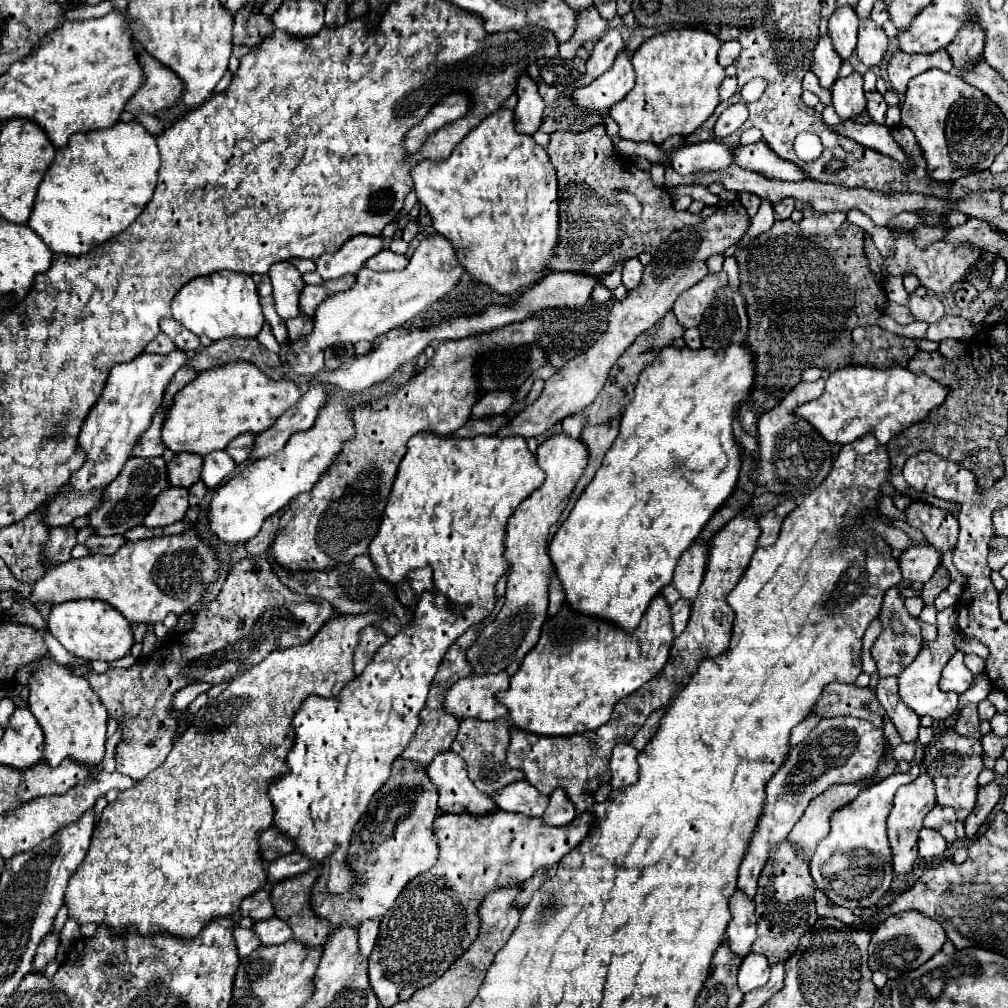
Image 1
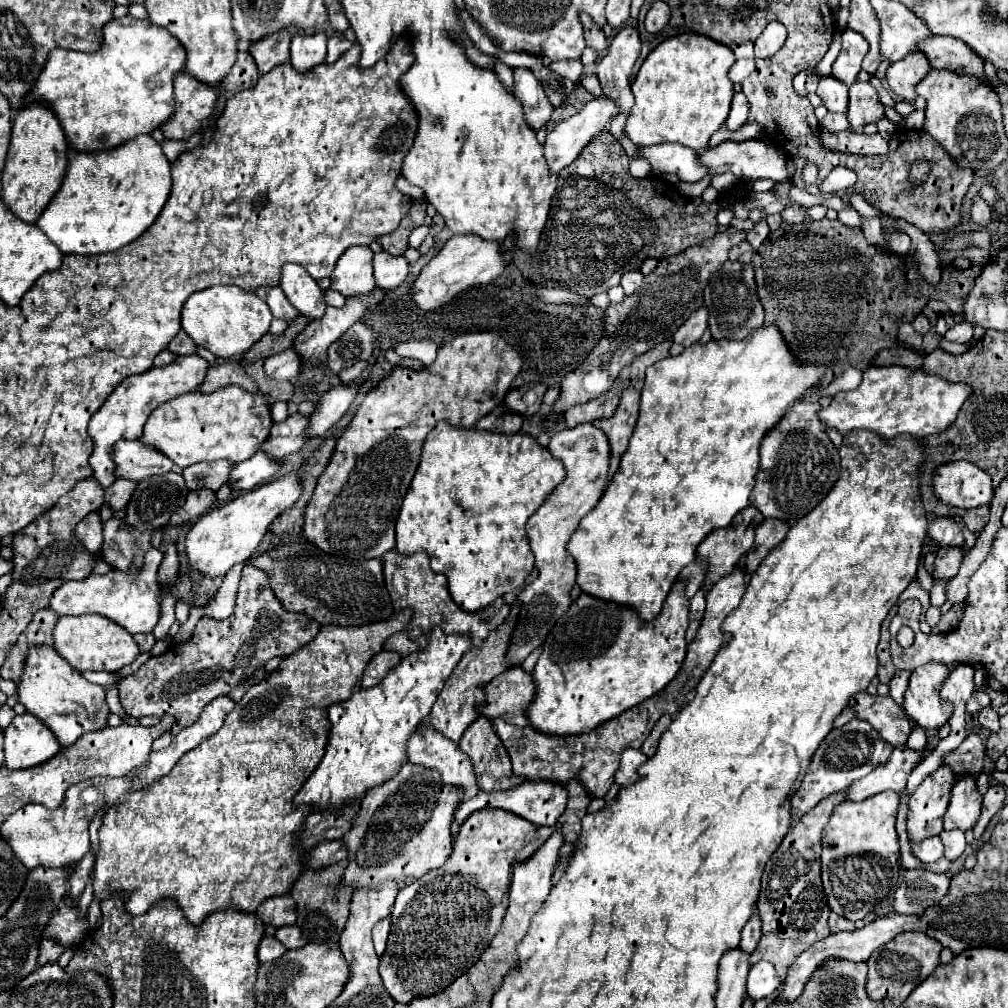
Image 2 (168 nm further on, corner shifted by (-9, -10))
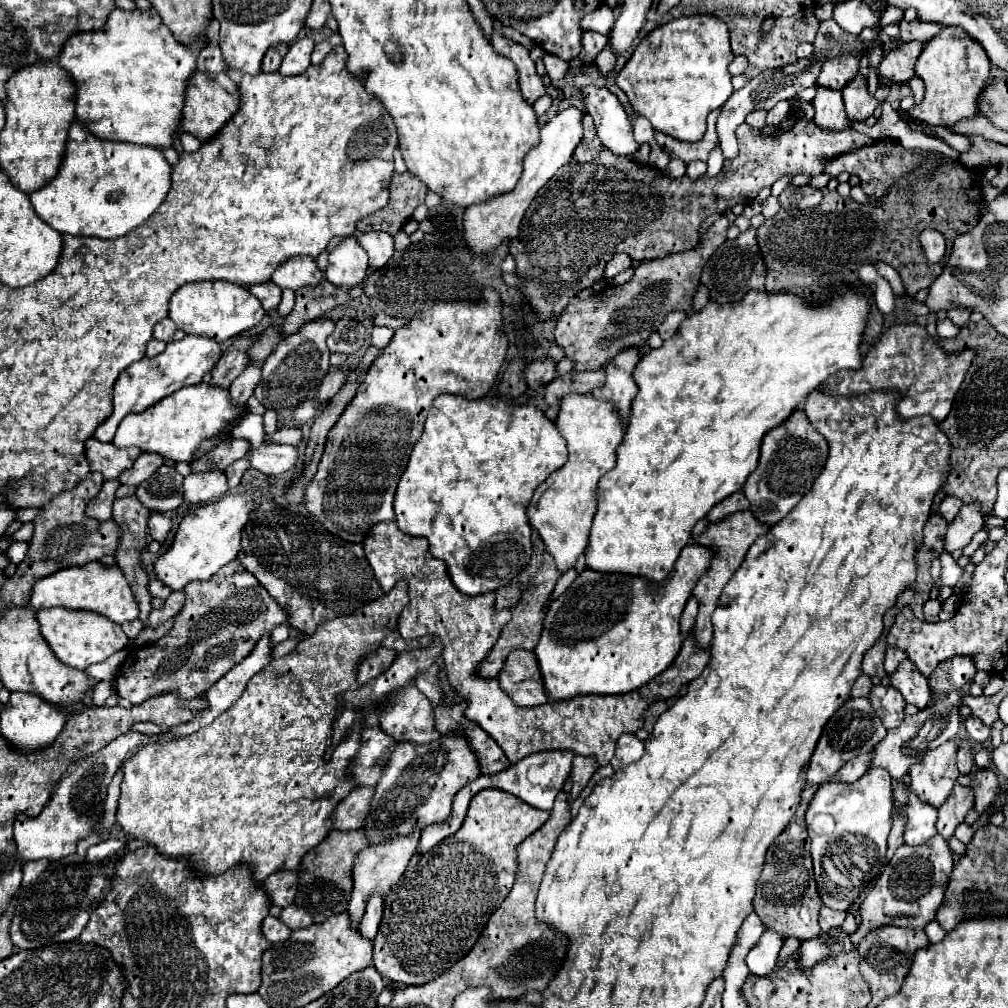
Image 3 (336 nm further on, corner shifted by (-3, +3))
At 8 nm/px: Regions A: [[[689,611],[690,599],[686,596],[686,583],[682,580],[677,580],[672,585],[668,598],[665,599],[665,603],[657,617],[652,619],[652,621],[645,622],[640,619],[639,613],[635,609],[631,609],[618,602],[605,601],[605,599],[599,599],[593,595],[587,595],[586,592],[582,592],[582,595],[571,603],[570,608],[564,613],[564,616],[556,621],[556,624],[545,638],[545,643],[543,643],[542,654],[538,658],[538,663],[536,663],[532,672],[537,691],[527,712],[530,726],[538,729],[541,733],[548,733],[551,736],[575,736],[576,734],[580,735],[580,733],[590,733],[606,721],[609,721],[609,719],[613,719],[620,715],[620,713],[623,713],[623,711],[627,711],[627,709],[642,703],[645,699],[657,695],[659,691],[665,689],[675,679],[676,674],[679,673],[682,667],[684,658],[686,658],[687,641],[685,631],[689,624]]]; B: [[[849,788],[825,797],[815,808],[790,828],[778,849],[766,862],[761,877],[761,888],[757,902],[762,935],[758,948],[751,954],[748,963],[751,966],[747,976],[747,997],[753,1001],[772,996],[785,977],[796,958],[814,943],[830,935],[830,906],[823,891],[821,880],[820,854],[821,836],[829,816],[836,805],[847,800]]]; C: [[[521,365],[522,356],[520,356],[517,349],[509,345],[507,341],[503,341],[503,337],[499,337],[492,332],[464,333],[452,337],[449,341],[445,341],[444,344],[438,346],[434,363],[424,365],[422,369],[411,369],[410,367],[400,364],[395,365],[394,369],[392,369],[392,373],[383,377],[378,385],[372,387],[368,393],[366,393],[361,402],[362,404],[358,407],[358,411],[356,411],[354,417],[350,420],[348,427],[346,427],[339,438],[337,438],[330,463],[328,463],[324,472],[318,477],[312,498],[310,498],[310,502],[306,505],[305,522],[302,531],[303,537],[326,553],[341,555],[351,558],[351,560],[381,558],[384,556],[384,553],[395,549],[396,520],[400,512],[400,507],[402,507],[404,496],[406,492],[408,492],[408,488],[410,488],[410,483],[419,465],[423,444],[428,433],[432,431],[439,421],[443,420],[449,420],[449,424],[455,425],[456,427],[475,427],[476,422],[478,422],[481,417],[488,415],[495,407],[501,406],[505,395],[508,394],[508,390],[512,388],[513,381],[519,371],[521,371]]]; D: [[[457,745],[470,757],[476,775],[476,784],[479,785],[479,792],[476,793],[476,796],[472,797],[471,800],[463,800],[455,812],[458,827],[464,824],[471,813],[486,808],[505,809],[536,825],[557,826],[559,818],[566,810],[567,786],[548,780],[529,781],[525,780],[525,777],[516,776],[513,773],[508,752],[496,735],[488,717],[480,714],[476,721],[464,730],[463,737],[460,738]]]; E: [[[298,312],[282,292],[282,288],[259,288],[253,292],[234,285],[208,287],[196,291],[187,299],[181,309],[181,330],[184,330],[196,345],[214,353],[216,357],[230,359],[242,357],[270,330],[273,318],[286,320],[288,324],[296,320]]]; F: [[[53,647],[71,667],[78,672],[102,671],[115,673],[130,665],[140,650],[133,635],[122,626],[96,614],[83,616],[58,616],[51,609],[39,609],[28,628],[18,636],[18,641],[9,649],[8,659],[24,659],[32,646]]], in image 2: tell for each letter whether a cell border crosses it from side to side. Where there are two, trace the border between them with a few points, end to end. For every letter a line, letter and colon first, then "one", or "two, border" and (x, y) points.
A: one
B: two, border (751, 966), (758, 960), (769, 960), (781, 981)
C: one
D: two, border (524, 779), (520, 784), (512, 788), (491, 791), (479, 790)
E: two, border (253, 293), (264, 302), (273, 317)
F: two, border (59, 616), (51, 630), (53, 646)

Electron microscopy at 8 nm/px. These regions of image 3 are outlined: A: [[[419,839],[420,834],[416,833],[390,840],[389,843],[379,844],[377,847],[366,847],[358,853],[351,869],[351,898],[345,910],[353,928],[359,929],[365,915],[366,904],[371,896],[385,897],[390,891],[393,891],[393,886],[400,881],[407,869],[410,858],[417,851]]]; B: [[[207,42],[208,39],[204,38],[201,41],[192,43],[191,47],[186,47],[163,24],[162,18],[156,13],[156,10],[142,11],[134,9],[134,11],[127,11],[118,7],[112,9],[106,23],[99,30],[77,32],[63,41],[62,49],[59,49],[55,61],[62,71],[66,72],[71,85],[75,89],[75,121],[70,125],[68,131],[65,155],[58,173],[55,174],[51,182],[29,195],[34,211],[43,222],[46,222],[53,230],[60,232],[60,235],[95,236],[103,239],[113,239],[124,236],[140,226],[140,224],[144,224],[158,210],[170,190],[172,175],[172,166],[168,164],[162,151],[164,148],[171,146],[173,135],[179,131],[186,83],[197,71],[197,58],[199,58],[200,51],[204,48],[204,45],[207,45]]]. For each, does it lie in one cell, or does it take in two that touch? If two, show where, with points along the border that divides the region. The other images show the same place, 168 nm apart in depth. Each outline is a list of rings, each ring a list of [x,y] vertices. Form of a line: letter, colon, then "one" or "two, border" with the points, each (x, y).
A: one
B: two, border (75, 121), (100, 139), (149, 144), (162, 149)

